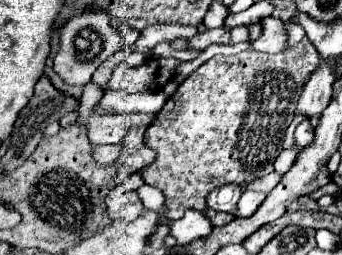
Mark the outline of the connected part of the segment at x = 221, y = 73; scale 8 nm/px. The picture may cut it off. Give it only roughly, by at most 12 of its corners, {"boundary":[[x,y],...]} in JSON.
{"boundary":[[214,56],[146,130],[168,220],[274,170],[320,56]]}

